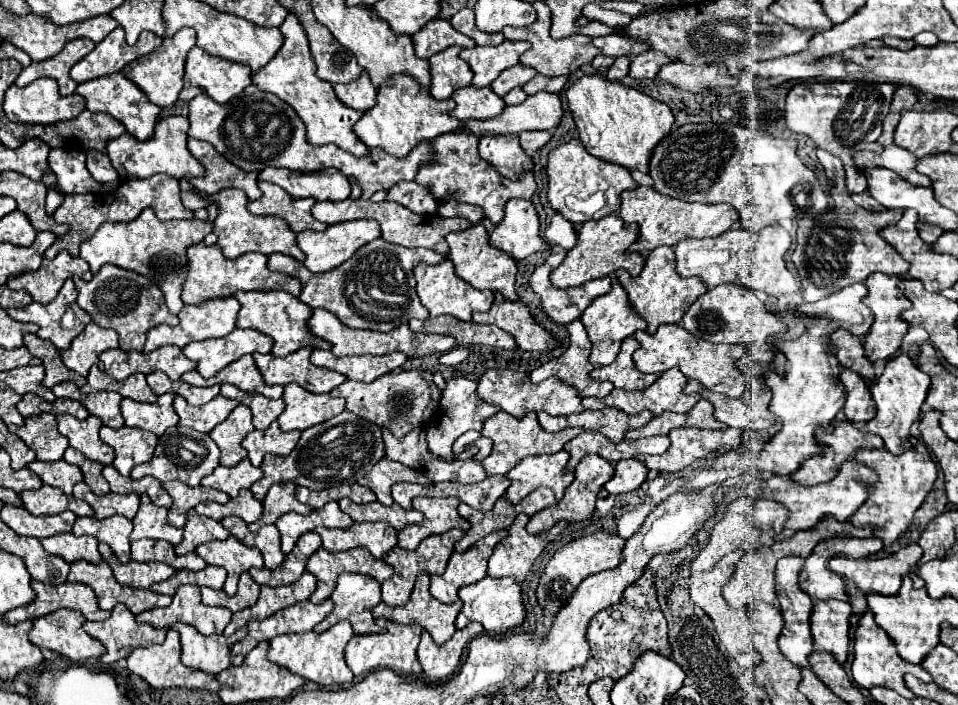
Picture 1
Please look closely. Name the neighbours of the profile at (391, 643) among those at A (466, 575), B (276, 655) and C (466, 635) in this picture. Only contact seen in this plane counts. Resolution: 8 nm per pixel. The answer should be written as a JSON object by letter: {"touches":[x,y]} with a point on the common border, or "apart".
{"A":"apart","B":{"touches":[344,657]},"C":{"touches":[416,655]}}

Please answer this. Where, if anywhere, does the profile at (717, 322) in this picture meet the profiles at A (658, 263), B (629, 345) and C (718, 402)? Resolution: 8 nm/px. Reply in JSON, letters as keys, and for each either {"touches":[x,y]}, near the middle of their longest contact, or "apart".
{"A":{"touches":[691,305]},"B":"apart","C":"apart"}

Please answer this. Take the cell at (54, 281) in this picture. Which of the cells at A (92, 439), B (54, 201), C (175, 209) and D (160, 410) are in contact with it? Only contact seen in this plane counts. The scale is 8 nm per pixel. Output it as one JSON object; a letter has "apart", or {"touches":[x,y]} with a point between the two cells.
{"A":"apart","B":"apart","C":{"touches":[59,252]},"D":"apart"}

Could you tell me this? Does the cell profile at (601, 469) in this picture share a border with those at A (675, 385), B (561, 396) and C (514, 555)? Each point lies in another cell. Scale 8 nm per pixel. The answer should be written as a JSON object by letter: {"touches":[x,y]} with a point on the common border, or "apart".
{"A":"apart","B":"apart","C":{"touches":[542,531]}}

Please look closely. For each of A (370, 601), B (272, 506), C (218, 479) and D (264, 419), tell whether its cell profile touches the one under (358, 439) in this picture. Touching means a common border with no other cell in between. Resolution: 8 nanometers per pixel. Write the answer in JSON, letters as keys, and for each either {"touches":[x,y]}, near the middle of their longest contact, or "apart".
{"A":"apart","B":{"touches":[276,483]},"C":{"touches":[261,478]},"D":"apart"}

